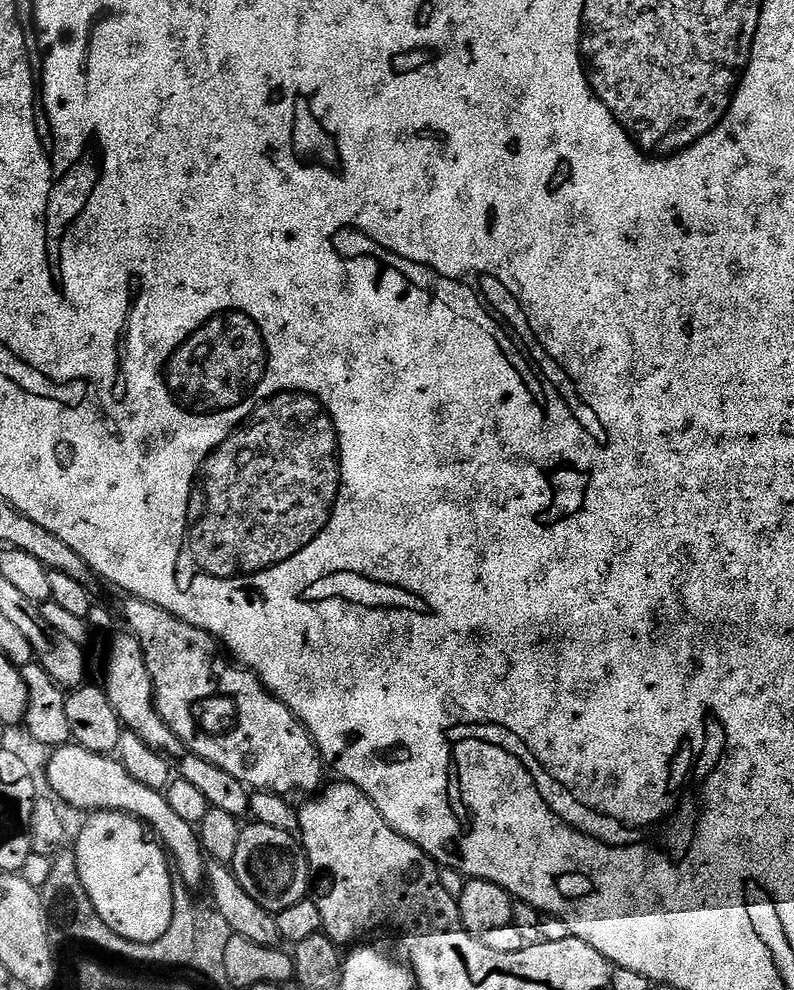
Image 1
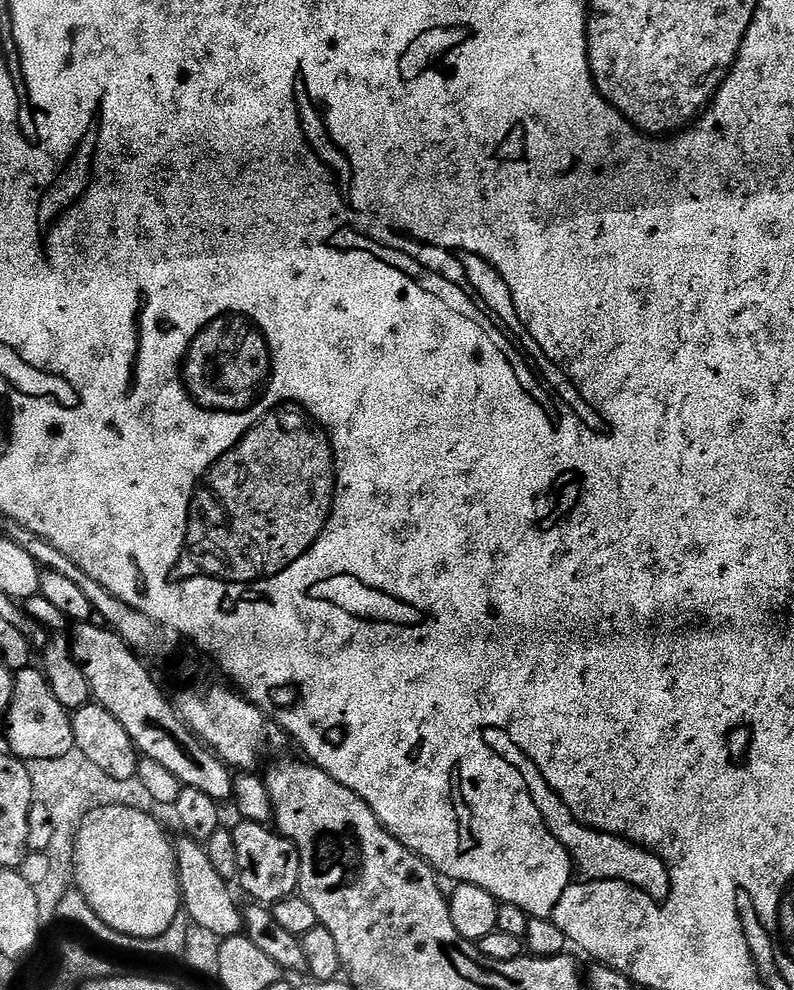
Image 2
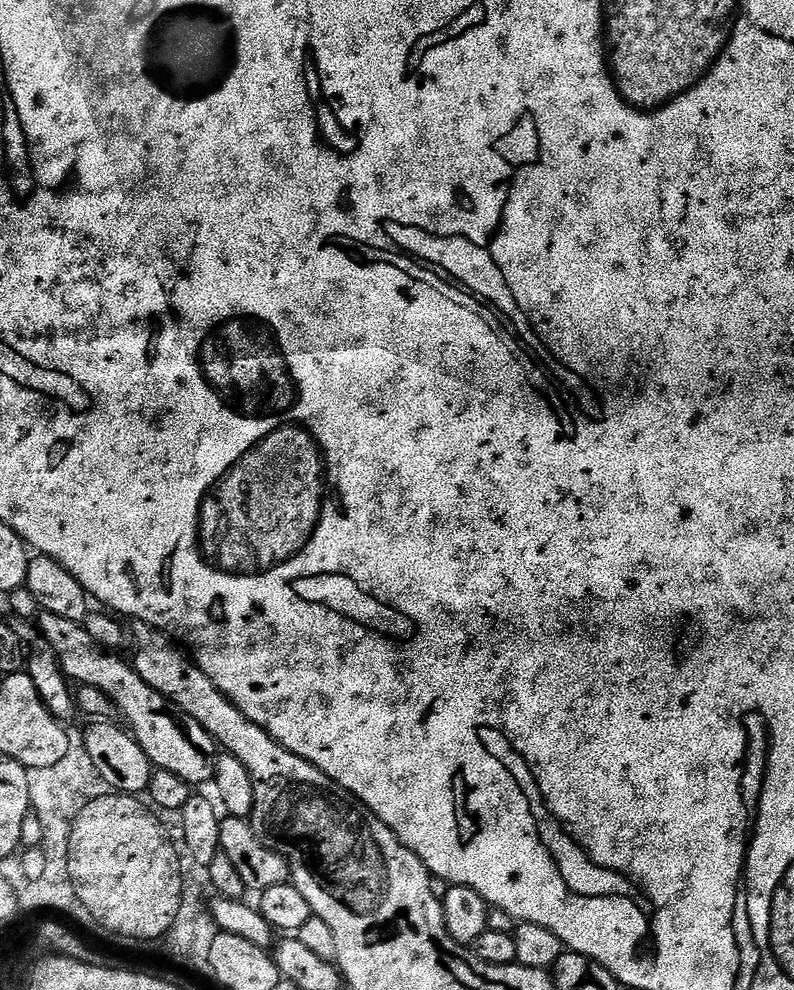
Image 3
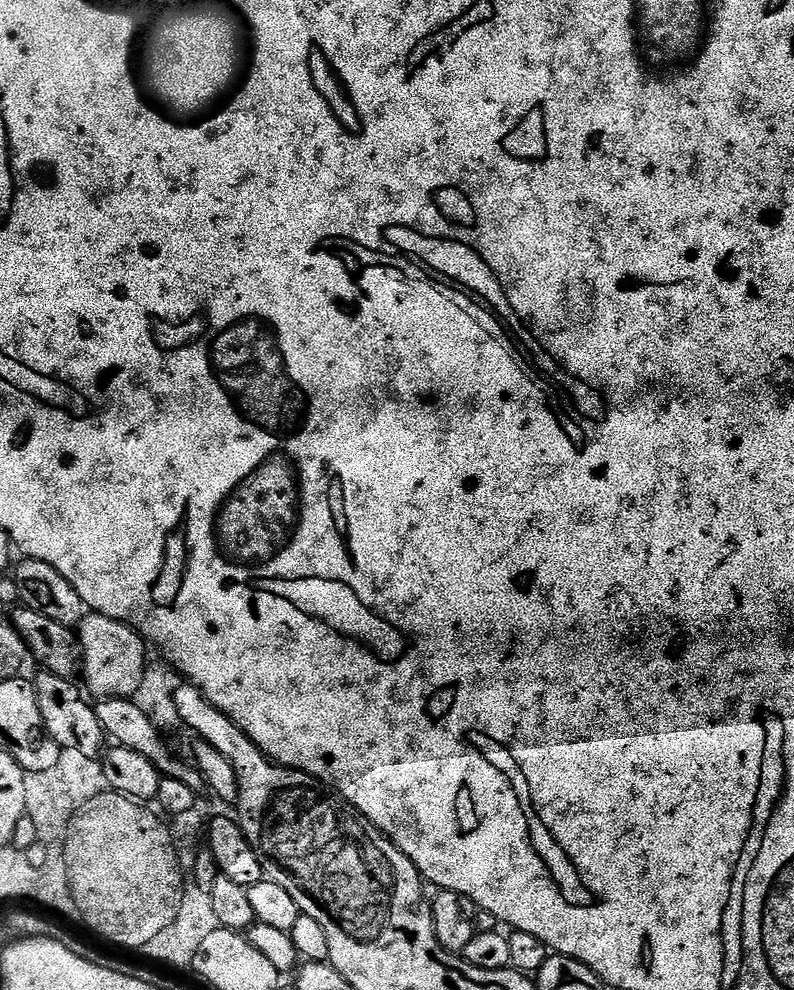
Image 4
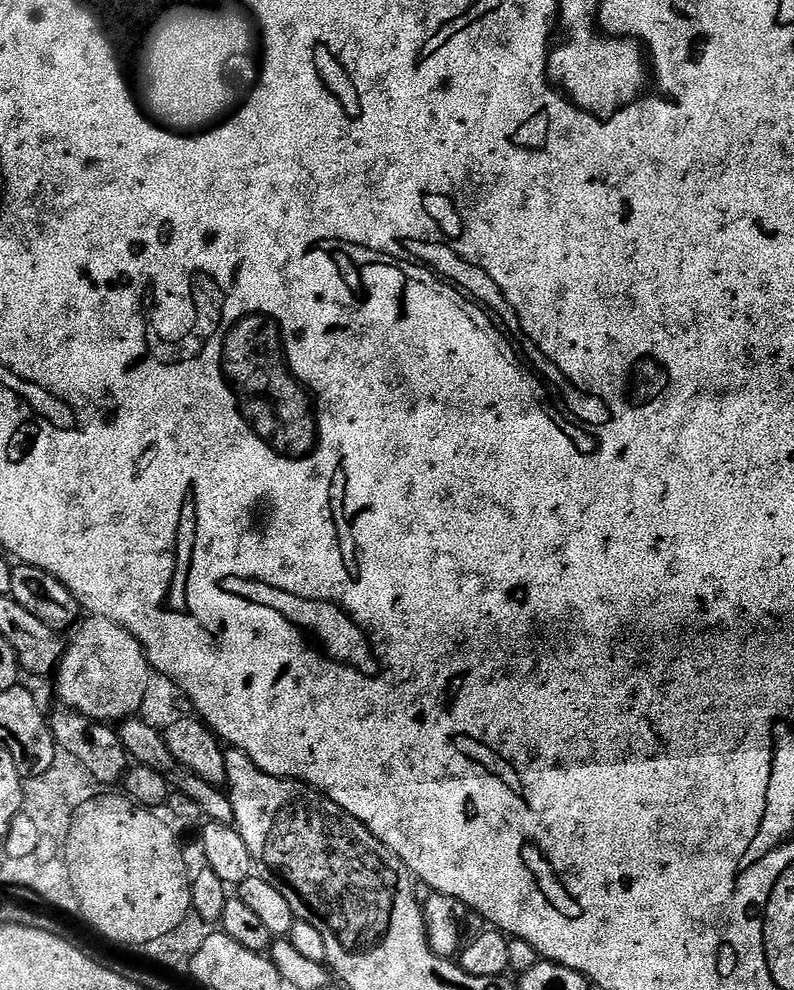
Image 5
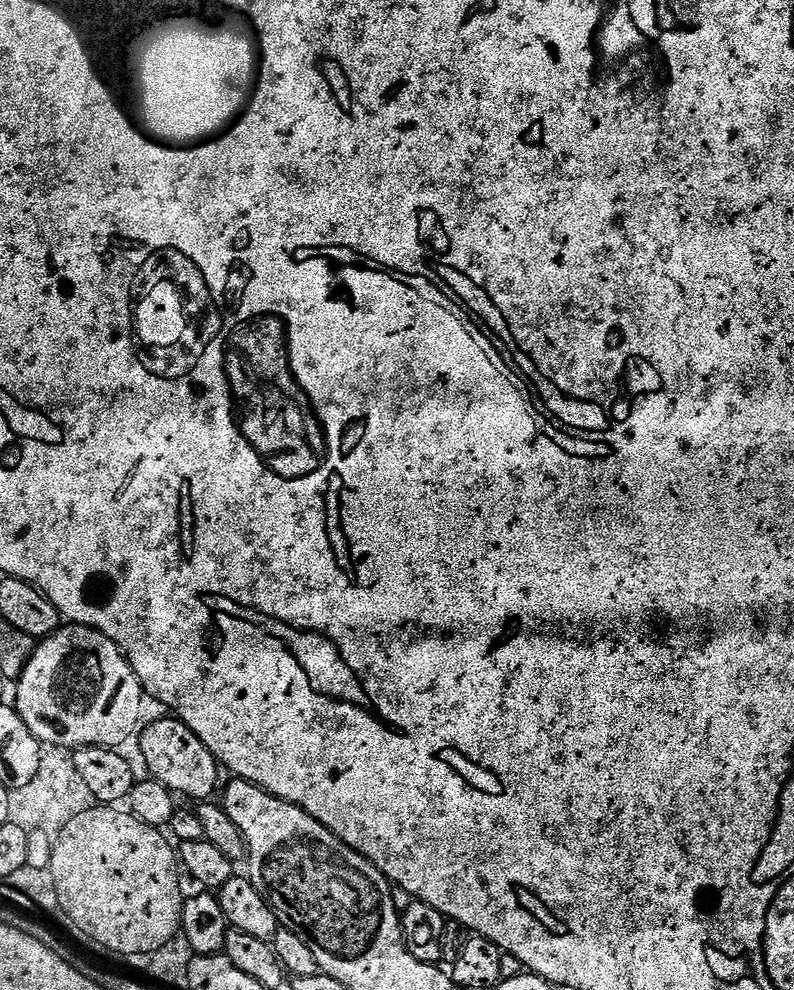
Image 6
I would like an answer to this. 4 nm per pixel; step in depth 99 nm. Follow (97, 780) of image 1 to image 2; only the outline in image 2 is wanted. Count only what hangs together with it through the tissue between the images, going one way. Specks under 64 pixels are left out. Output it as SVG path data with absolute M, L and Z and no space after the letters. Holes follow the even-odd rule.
M182 836L174 844L174 863L180 900L189 921L197 928L216 935L219 939L240 935L241 917L235 909L233 891L224 882L225 877L214 869L201 843Z

